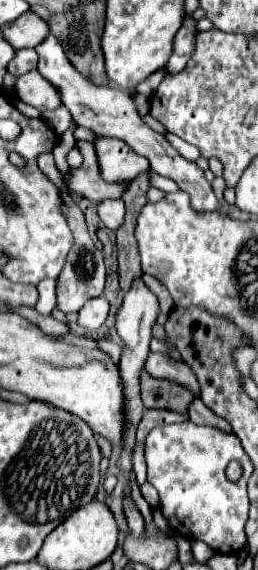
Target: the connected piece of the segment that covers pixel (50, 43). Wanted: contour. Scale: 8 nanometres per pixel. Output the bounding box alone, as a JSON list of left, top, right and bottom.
[35,35,215,211]

